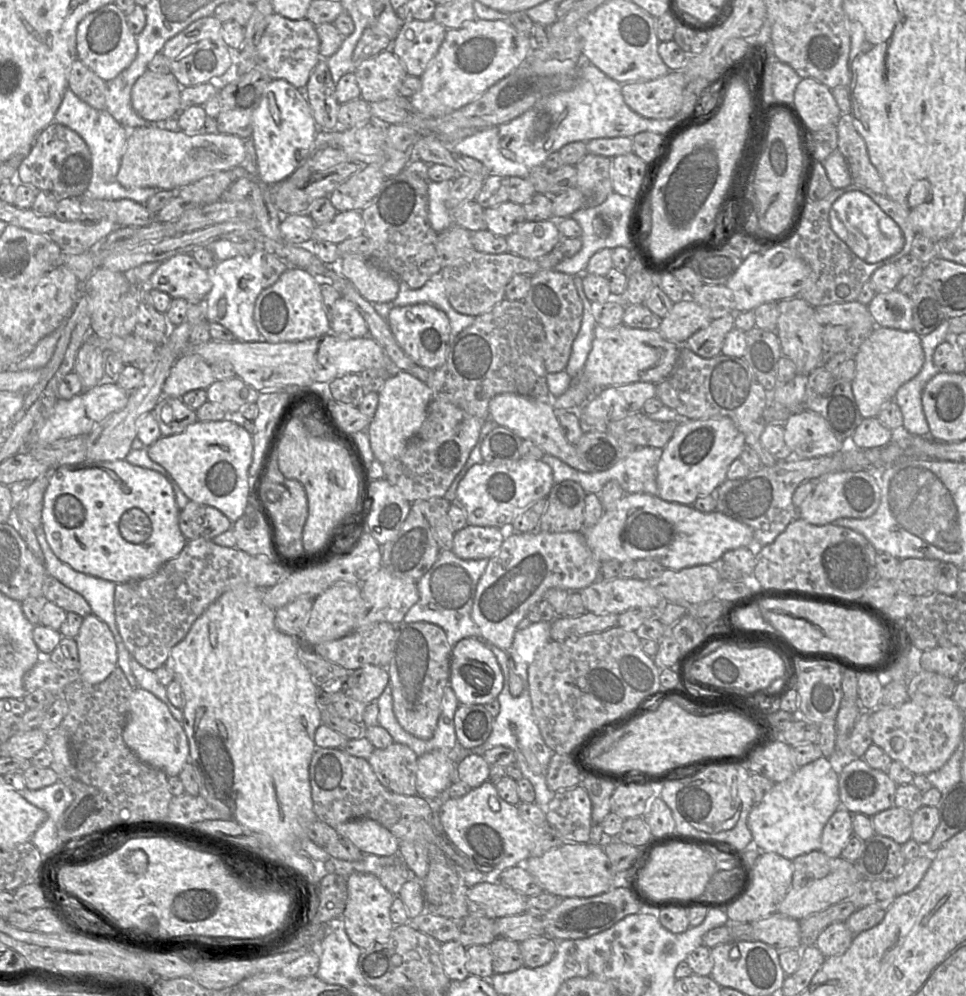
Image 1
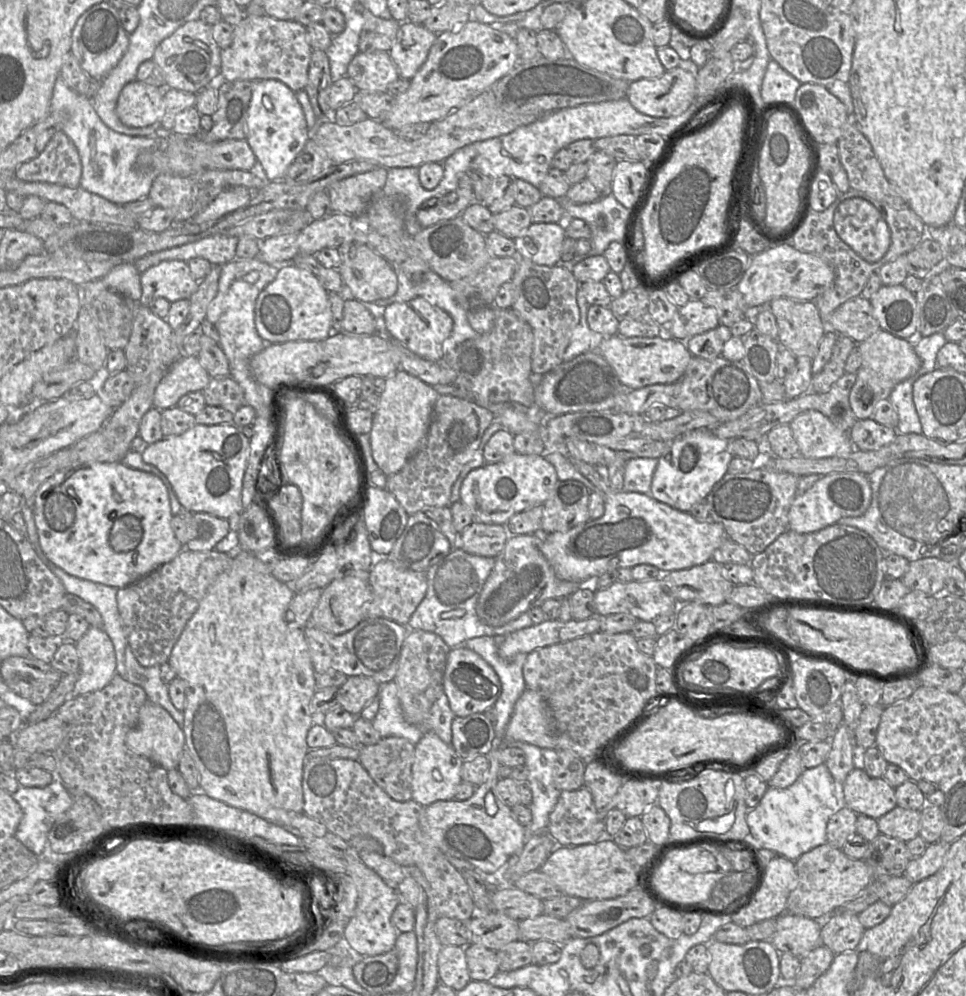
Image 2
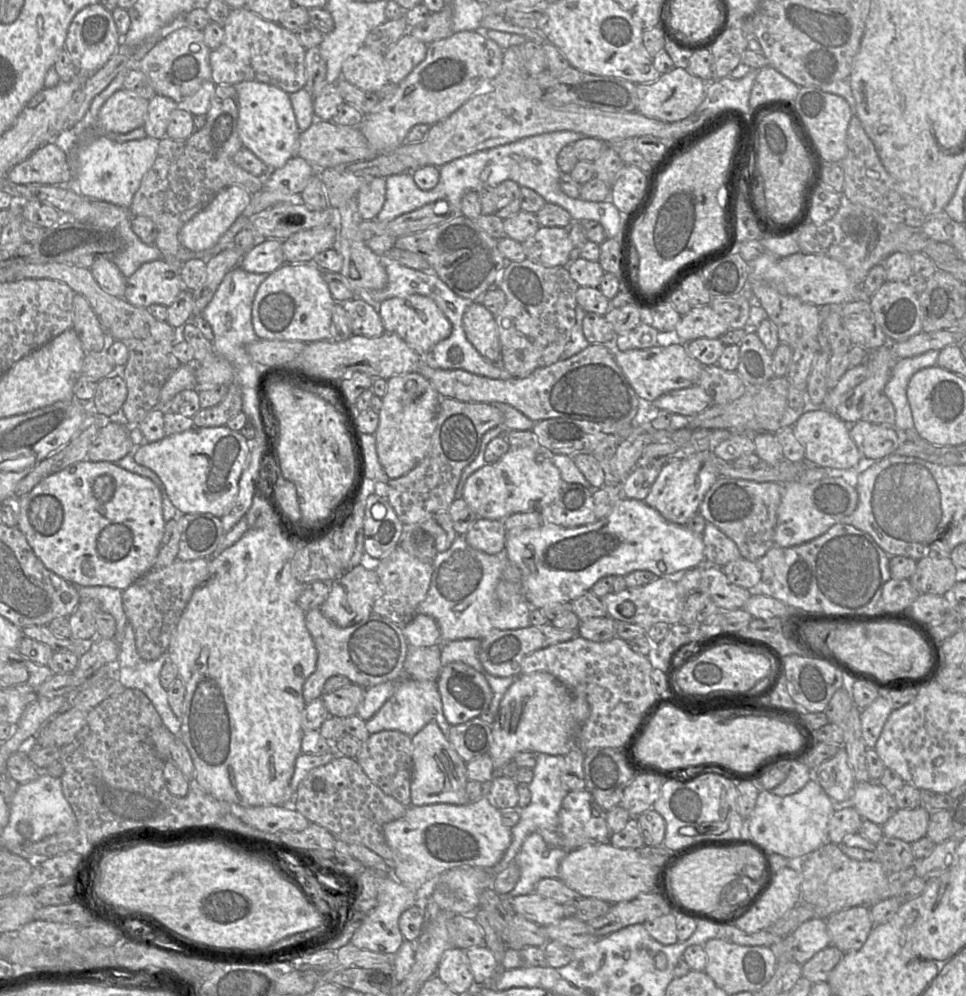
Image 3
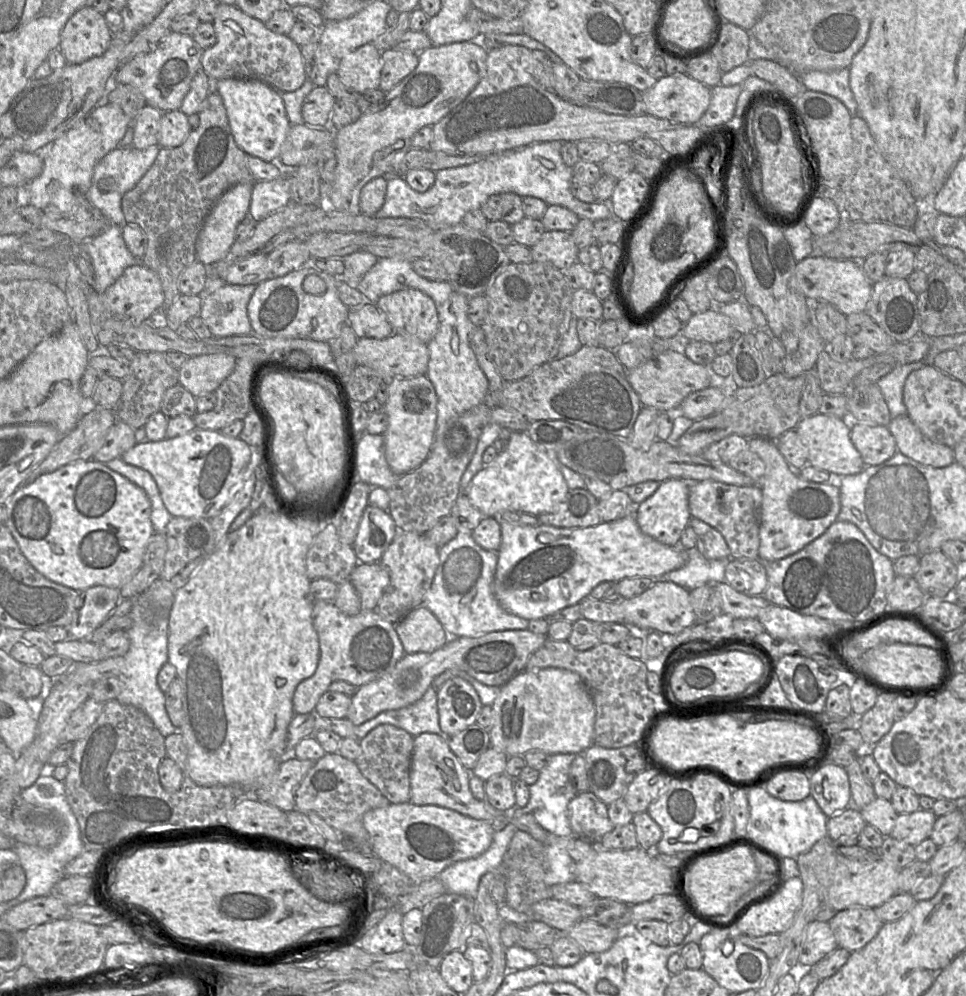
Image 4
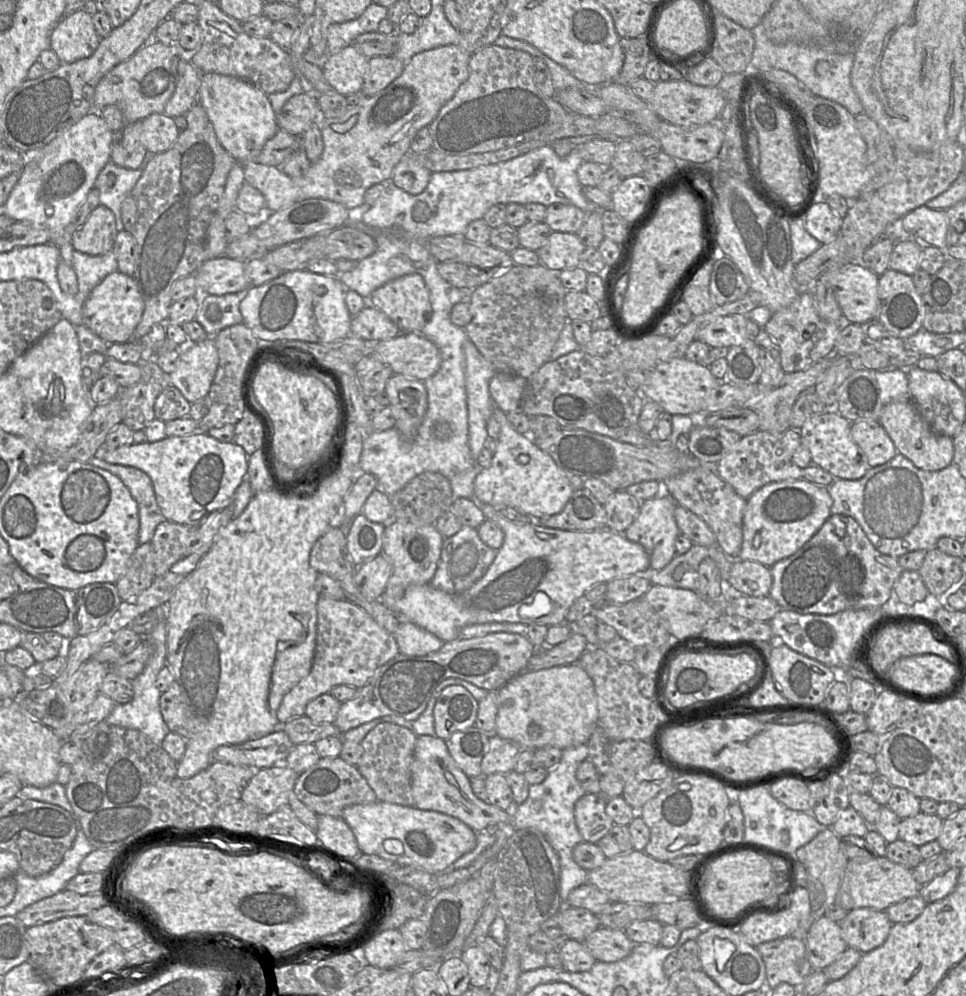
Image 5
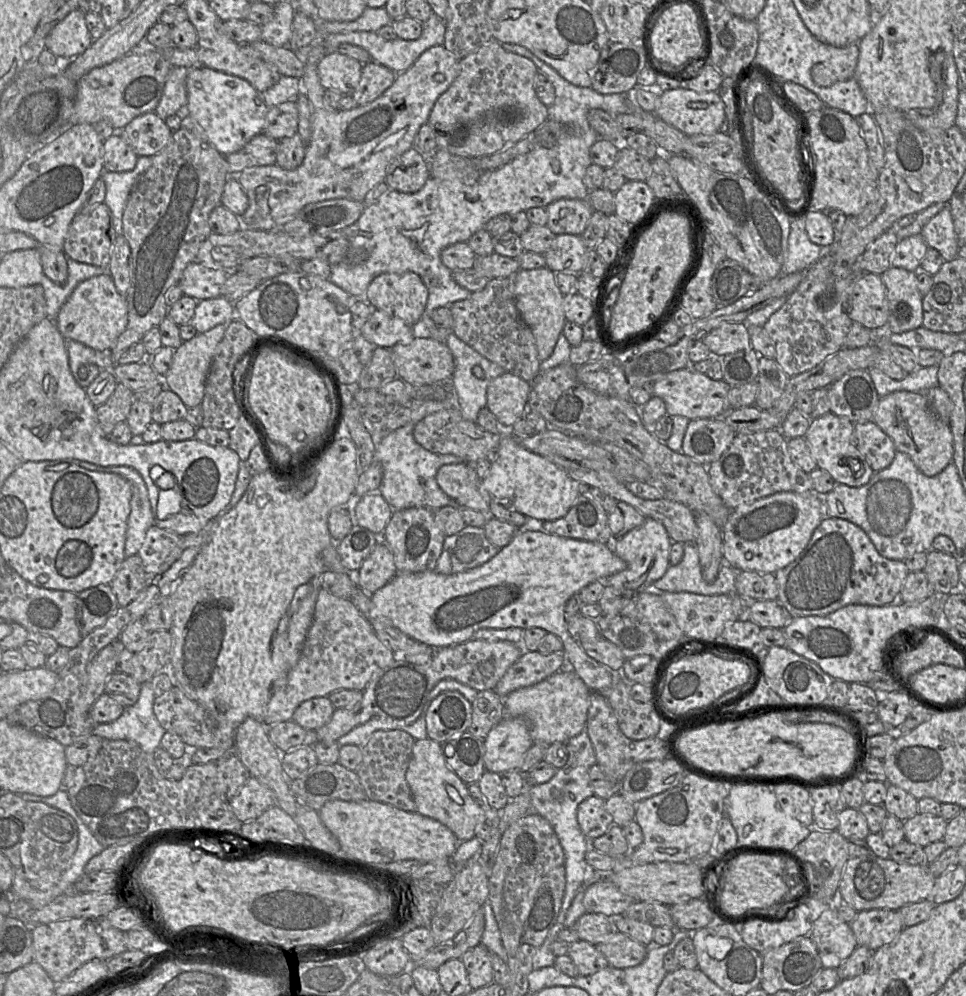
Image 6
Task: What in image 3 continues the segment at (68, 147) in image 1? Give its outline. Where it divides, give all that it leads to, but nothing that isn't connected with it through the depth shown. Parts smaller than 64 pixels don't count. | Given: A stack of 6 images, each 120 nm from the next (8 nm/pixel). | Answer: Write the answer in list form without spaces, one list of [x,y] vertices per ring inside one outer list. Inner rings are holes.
[[[48,142],[13,166],[6,177],[15,184],[71,185],[73,172],[64,144]]]

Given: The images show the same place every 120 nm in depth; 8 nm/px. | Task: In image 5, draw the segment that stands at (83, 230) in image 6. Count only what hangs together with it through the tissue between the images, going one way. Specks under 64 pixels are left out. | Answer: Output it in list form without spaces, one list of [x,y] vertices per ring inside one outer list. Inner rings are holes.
[[[99,204],[87,217],[84,224],[71,237],[75,251],[88,255],[102,255],[113,247],[117,230],[112,211]]]

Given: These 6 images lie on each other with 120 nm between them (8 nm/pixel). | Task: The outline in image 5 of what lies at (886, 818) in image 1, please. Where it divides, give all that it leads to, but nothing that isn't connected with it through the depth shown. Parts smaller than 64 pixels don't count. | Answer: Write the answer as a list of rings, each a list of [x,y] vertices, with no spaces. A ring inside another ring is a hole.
[[[919,812],[902,819],[899,826],[899,839],[920,847],[935,841],[942,830],[943,821],[937,814]]]

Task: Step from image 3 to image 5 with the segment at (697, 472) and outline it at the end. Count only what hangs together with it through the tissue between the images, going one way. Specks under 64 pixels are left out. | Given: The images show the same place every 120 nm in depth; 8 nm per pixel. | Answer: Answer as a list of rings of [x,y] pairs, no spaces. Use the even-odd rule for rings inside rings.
[[[661,491],[656,497],[641,502],[640,512],[632,524],[623,532],[630,541],[643,546],[650,559],[650,570],[663,569],[676,555],[675,539],[680,534],[674,518],[675,500]]]

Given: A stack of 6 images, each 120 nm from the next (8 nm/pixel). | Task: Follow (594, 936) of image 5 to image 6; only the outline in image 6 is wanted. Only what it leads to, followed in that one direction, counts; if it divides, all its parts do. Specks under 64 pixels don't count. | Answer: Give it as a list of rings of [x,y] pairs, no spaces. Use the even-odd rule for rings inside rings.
[[[615,931],[609,939],[594,946],[597,946],[609,966],[617,969],[641,964],[646,958],[648,950],[648,947],[619,931]]]

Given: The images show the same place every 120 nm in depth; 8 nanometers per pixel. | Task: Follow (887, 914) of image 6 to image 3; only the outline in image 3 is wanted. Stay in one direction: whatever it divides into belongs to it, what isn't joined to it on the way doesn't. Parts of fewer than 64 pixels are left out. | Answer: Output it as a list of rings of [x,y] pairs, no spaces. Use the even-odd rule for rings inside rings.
[[[855,906],[831,915],[826,926],[831,945],[845,954],[864,945],[874,923],[868,906]]]

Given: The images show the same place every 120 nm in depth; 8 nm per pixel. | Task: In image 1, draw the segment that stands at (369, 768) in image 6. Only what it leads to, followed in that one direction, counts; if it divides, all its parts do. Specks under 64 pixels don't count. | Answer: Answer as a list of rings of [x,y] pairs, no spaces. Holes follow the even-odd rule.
[[[393,743],[385,749],[375,749],[368,762],[384,787],[397,794],[415,795],[417,758],[415,752],[407,745]]]

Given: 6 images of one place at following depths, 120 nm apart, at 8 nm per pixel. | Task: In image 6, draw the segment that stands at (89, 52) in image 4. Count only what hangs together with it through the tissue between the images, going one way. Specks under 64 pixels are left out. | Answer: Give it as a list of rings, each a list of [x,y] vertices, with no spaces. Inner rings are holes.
[[[76,9],[51,30],[46,37],[45,48],[58,58],[58,65],[64,65],[85,52],[92,42],[85,15]]]

